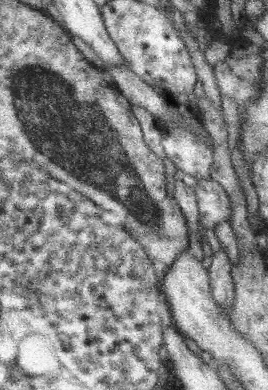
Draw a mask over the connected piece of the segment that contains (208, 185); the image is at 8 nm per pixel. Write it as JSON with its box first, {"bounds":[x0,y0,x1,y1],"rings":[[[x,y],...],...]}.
{"bounds":[195,178,230,228],"rings":[[[210,178],[197,181],[195,198],[199,223],[205,228],[213,228],[221,221],[229,221],[230,202],[219,183]]]}

